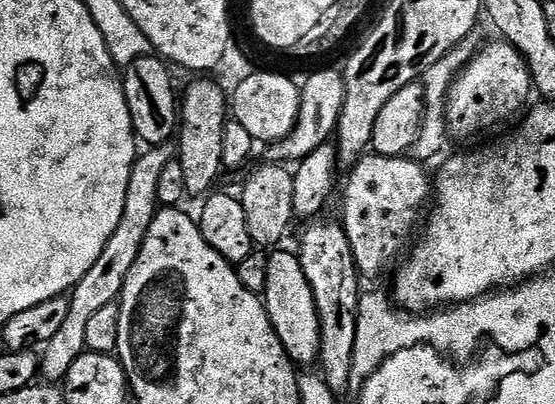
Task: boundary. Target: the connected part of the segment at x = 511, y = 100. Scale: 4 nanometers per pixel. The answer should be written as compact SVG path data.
M494 42L488 47L480 46L451 84L451 92L447 95L446 117L452 140L471 139L490 127L499 127L509 122L514 115L522 116L532 102L533 84L527 60L512 43Z

